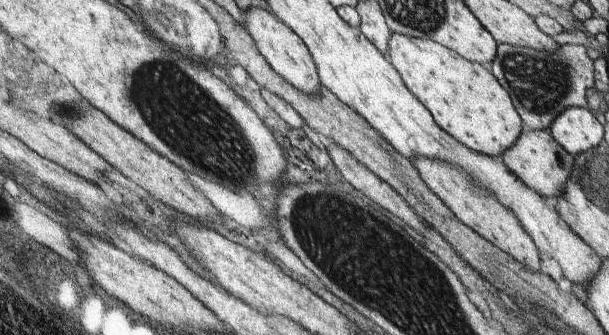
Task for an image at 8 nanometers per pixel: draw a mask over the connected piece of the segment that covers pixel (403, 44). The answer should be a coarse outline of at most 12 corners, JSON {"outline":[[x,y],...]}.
{"outline":[[393,33],[386,55],[451,137],[502,155],[525,128],[488,67]]}

